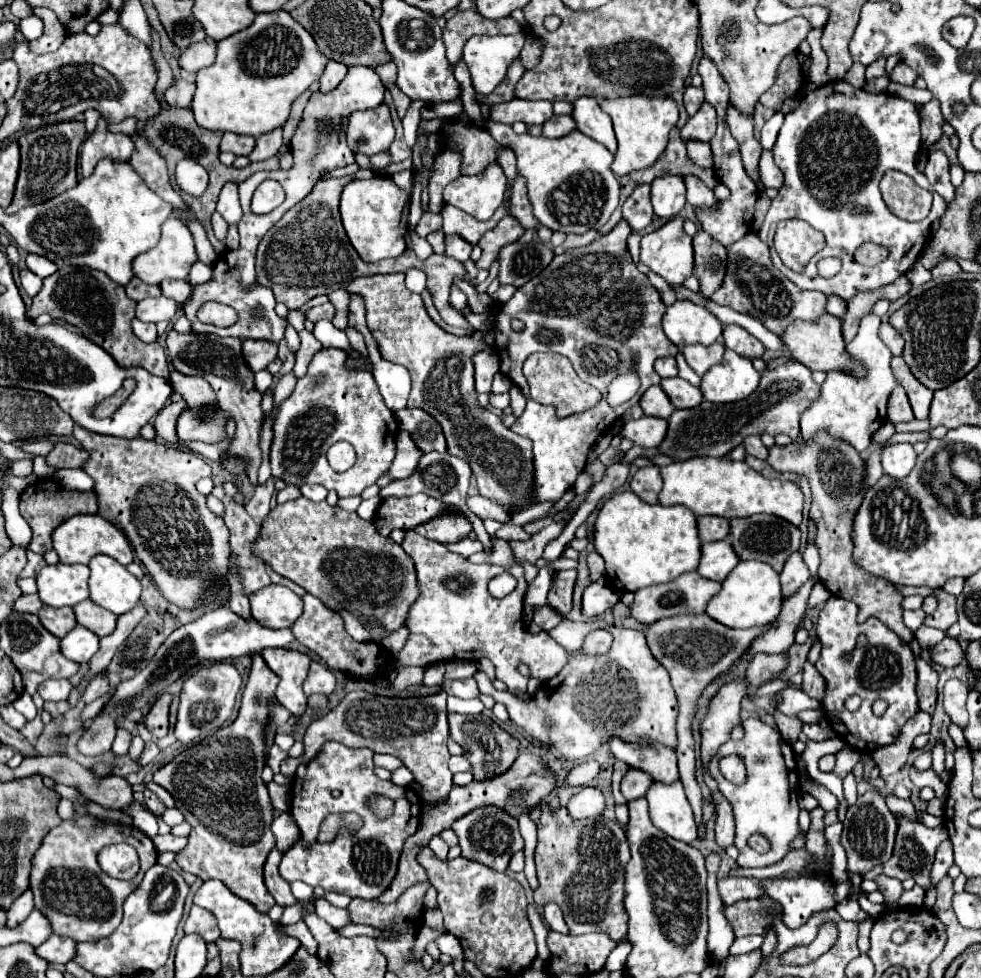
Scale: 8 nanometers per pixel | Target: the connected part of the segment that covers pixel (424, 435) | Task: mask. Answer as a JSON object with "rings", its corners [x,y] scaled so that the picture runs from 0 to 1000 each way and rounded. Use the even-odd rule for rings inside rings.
{"rings":[[[411,418],[403,422],[407,428],[409,439],[417,441],[421,451],[425,451],[425,457],[433,463],[437,461],[456,461],[454,445],[450,443],[450,435],[445,435],[443,426],[439,426],[435,420],[427,418]]]}

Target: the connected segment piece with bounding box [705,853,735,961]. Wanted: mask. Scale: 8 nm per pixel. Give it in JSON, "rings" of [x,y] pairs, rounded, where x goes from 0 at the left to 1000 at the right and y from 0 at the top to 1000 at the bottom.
{"rings":[[[723,872],[721,876],[721,891],[723,891],[723,958],[721,958],[721,968],[723,974],[729,983],[737,983],[743,976],[743,968],[749,962],[747,948],[743,946],[739,934],[737,934],[737,921],[731,911],[731,887],[733,887],[733,874]]]}

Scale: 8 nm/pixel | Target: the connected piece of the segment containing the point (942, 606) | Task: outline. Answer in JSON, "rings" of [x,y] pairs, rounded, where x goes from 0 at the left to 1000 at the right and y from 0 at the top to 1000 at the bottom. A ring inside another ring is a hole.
{"rings":[[[951,602],[949,604],[955,610],[955,623],[953,627],[943,631],[943,639],[959,643],[962,647],[967,641],[976,635],[976,627],[973,627],[973,608],[965,606],[963,602]]]}

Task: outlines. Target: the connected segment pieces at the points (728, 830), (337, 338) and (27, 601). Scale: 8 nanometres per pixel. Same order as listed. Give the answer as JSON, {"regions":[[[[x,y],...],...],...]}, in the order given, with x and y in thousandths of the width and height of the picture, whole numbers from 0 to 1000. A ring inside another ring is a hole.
{"regions":[[[[733,807],[725,809],[727,821],[731,827],[731,842],[729,842],[729,854],[731,854],[731,864],[735,868],[741,868],[747,862],[747,837],[745,837],[745,823],[737,817]]],[[[325,328],[325,330],[321,330],[319,343],[329,351],[329,355],[348,355],[348,357],[352,357],[354,362],[358,363],[361,367],[370,367],[367,361],[356,353],[356,347],[354,347],[352,338],[344,336],[337,328]]],[[[23,608],[23,610],[19,610],[19,615],[13,621],[19,627],[40,627],[44,617],[42,617],[42,612],[38,608]]]]}

